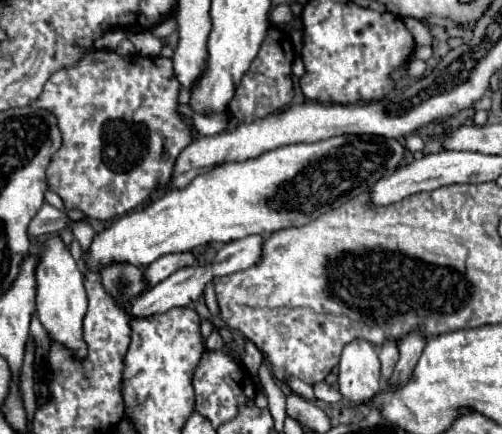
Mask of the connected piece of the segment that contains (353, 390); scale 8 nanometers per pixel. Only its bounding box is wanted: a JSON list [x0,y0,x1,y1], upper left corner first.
[339,341,381,407]

